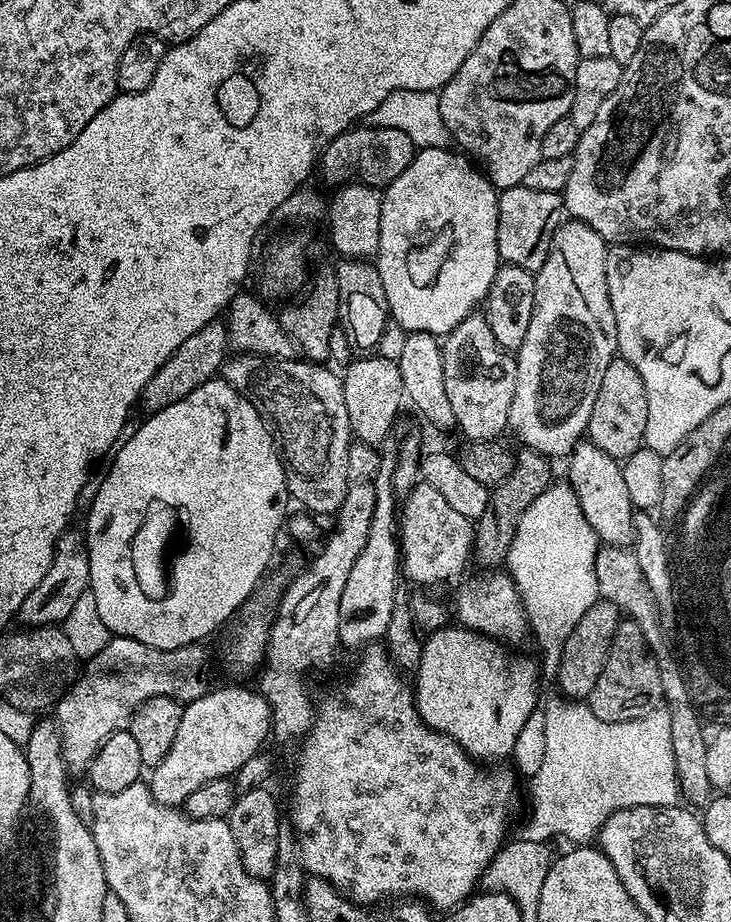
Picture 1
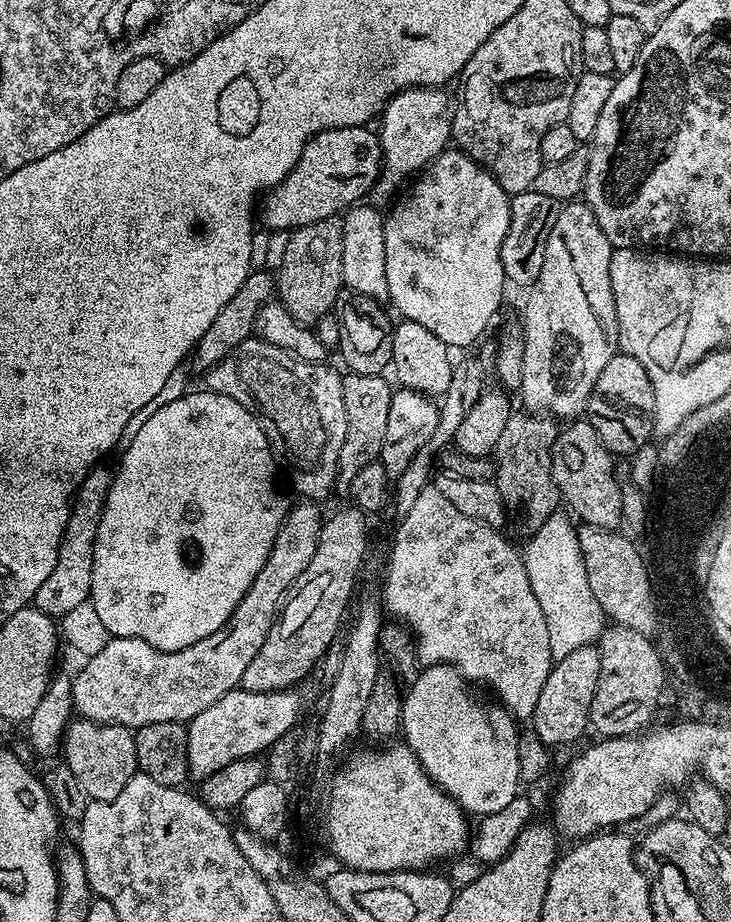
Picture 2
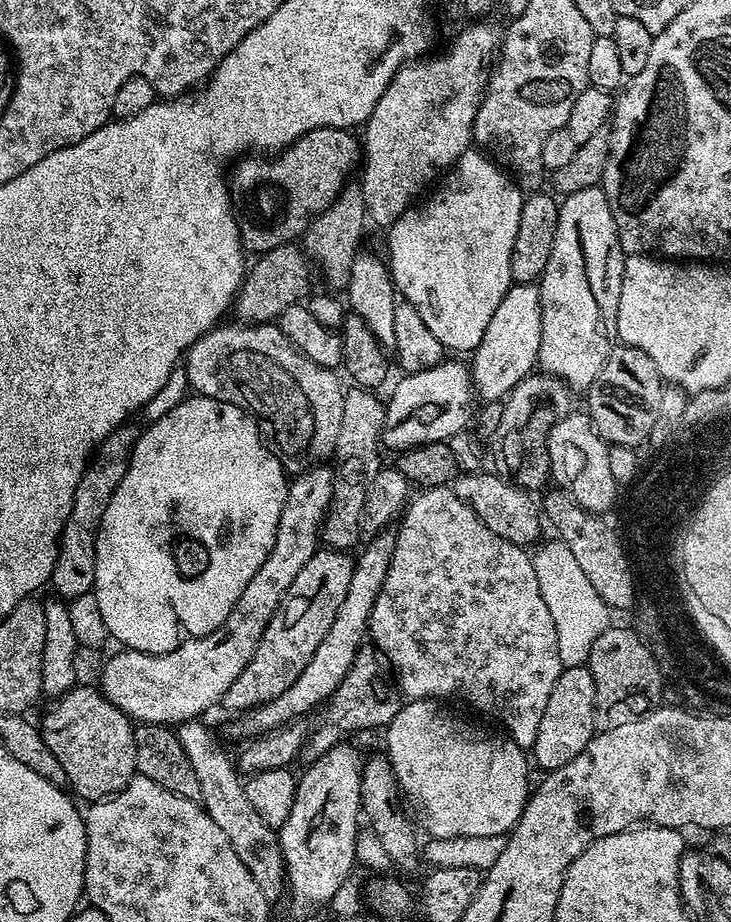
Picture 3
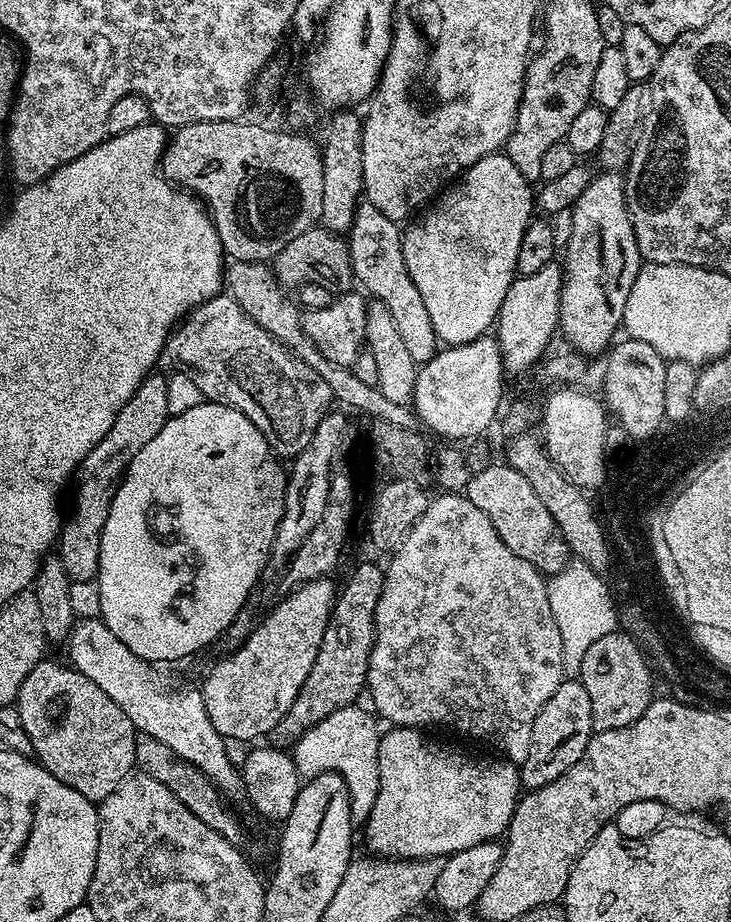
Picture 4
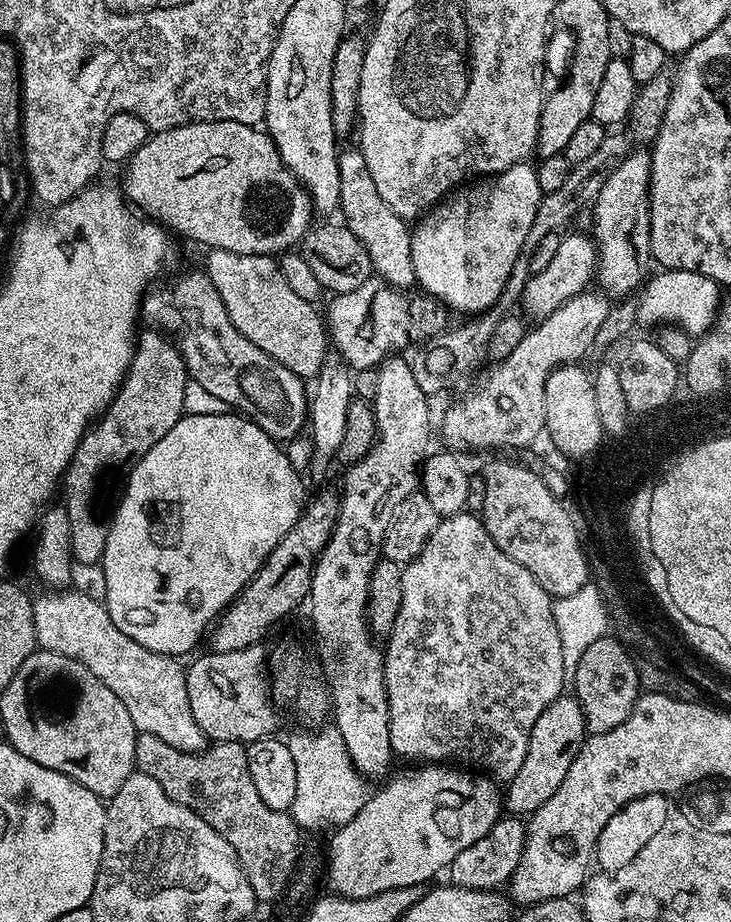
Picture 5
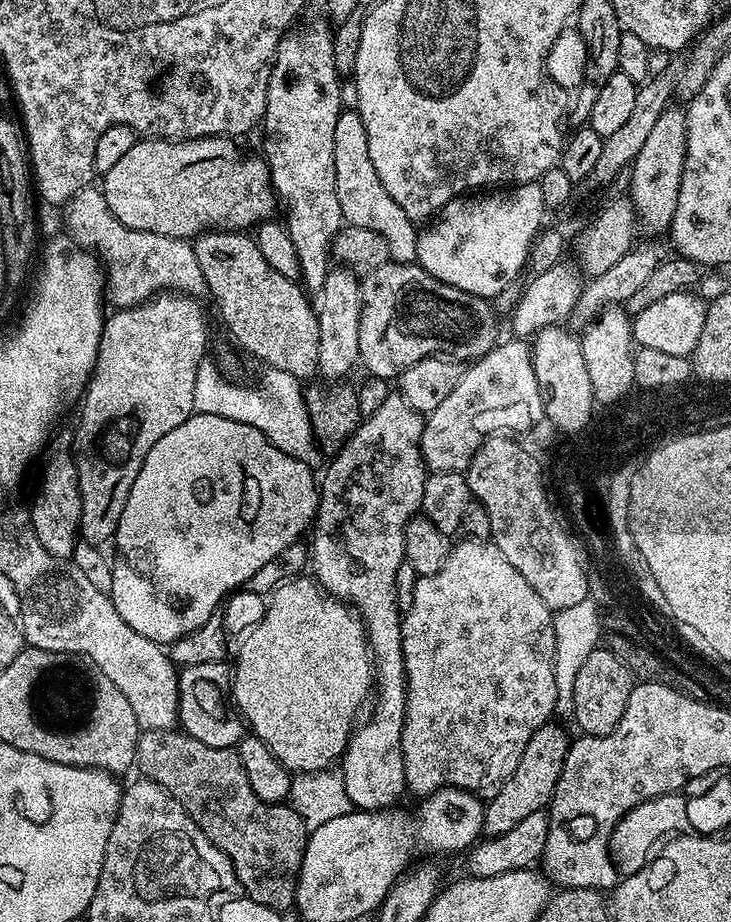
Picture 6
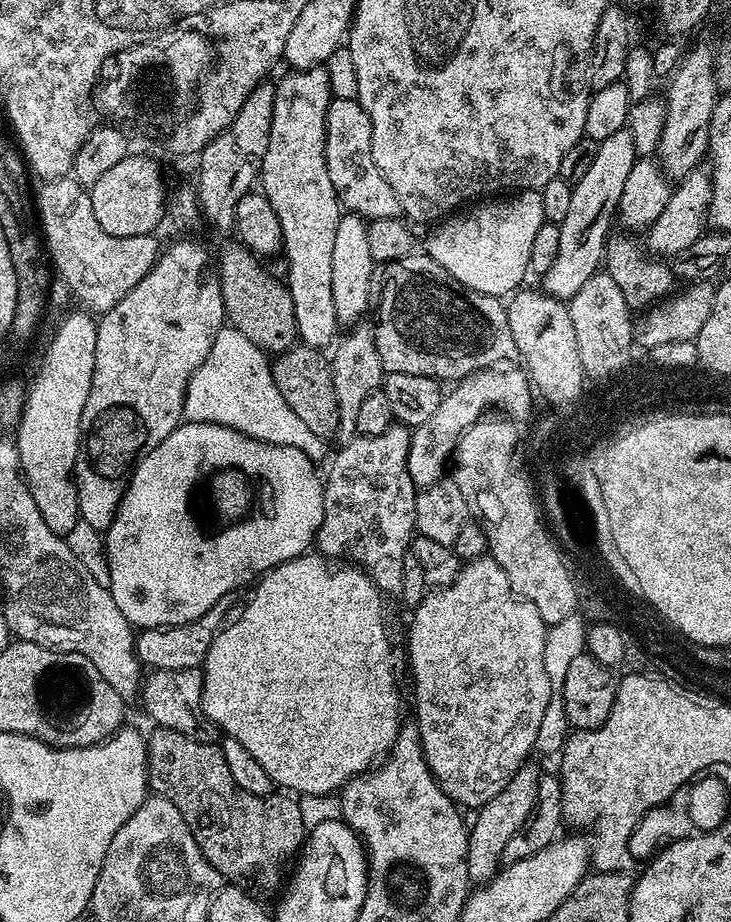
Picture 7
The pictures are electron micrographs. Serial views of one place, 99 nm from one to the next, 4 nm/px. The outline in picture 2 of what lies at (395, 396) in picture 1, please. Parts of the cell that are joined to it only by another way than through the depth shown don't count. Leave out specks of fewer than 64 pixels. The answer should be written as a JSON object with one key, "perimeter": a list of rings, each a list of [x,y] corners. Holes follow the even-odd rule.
{"perimeter":[[[348,372],[342,379],[342,402],[346,406],[346,438],[342,441],[340,451],[340,471],[336,474],[337,489],[351,489],[358,470],[362,470],[362,466],[367,464],[377,463],[380,459],[382,437],[386,435],[386,417],[390,414],[390,398],[394,391],[393,385],[388,385],[384,379],[383,375],[375,376],[357,372]]]}

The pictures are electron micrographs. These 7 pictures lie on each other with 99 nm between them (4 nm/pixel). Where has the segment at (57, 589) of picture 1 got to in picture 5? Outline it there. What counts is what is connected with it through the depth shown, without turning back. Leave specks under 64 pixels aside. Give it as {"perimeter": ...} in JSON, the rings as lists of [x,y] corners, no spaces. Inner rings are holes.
{"perimeter":[[[144,331],[148,332],[139,333],[136,352],[116,397],[78,442],[78,450],[74,450],[62,477],[62,506],[70,514],[70,546],[75,562],[100,564],[103,561],[112,514],[124,485],[128,483],[128,475],[185,415],[186,382],[190,377],[180,349],[165,333]]]}

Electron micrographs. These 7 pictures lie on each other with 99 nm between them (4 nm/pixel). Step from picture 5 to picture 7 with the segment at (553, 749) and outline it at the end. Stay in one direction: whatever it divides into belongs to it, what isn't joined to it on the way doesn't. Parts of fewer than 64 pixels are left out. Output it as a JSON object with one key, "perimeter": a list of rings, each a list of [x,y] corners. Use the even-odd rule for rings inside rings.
{"perimeter":[[[525,762],[512,775],[510,782],[506,782],[506,786],[475,813],[476,821],[471,821],[468,829],[468,849],[466,850],[466,870],[469,881],[473,885],[488,883],[500,871],[502,850],[506,850],[510,838],[514,838],[514,834],[522,830],[526,818],[530,818],[534,810],[541,775],[541,769],[536,769],[532,762]]]}

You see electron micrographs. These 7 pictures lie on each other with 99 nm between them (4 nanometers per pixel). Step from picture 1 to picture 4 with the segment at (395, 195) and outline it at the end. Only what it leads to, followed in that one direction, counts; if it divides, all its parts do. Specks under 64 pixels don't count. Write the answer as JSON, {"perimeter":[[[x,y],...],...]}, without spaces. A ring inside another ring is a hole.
{"perimeter":[[[498,151],[486,158],[478,158],[474,166],[461,172],[451,187],[441,191],[407,225],[409,228],[403,229],[402,258],[406,258],[406,270],[410,270],[410,278],[414,278],[414,286],[418,286],[422,302],[426,302],[436,335],[445,345],[476,340],[493,327],[502,306],[502,298],[506,298],[506,290],[510,290],[512,281],[518,275],[518,246],[522,246],[522,234],[533,216],[533,185],[522,174],[522,170],[514,166],[508,155]]]}

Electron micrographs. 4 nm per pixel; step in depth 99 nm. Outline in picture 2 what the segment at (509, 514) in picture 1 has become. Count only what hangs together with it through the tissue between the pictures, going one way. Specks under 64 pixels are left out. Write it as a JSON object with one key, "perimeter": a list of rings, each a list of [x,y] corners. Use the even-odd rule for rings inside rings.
{"perimeter":[[[527,410],[513,411],[498,437],[494,453],[494,483],[505,509],[528,527],[540,528],[561,507],[560,491],[552,473],[552,447],[558,428],[549,417]]]}

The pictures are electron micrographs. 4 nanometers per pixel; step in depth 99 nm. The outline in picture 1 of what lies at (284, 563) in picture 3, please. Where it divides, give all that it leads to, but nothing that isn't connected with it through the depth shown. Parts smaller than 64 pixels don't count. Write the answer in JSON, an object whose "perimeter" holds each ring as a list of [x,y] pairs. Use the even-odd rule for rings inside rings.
{"perimeter":[[[112,636],[98,654],[94,654],[83,665],[82,671],[72,681],[64,695],[54,705],[54,719],[60,727],[62,738],[62,754],[65,766],[69,773],[87,773],[92,759],[98,754],[98,750],[114,734],[125,731],[132,715],[138,710],[142,702],[146,702],[155,696],[169,696],[181,702],[197,700],[202,694],[210,691],[208,684],[208,652],[203,643],[191,644],[178,650],[158,650],[138,642],[134,638],[125,636]]]}

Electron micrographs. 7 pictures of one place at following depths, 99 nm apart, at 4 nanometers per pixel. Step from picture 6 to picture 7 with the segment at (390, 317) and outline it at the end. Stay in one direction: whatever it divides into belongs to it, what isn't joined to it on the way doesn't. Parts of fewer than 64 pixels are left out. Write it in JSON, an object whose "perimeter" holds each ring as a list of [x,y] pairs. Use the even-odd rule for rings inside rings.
{"perimeter":[[[409,254],[400,260],[390,260],[383,265],[384,268],[384,285],[379,285],[378,300],[380,296],[380,309],[376,312],[376,320],[374,319],[374,331],[376,333],[376,345],[378,346],[378,358],[382,358],[382,366],[385,373],[397,372],[398,374],[414,374],[432,376],[437,382],[444,380],[452,380],[451,382],[459,382],[466,376],[471,376],[473,372],[481,372],[483,368],[497,367],[501,362],[512,362],[517,359],[516,347],[514,346],[514,334],[510,334],[510,322],[508,321],[508,309],[502,303],[499,296],[487,296],[481,292],[470,290],[466,286],[462,286],[462,282],[458,282],[458,278],[454,278],[450,274],[446,274],[446,270],[442,270],[442,266],[438,266],[438,262],[434,262],[427,254]]]}

